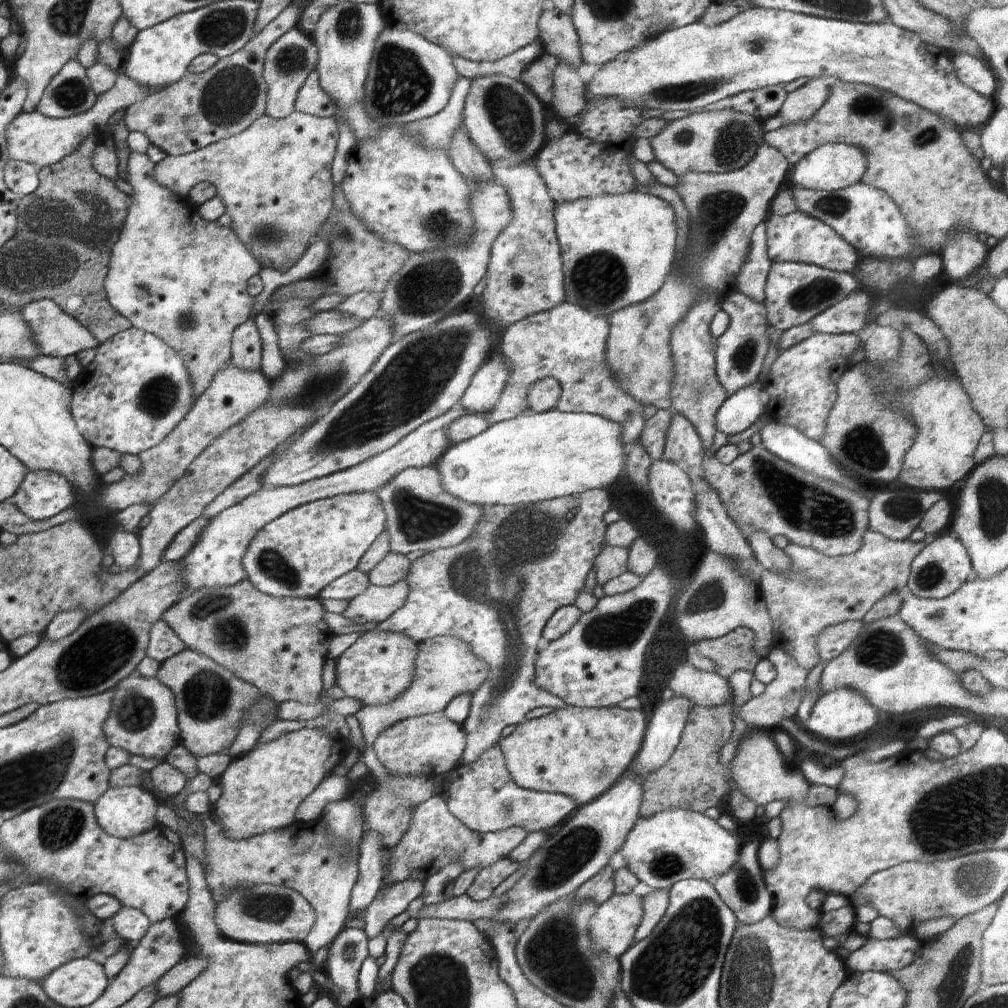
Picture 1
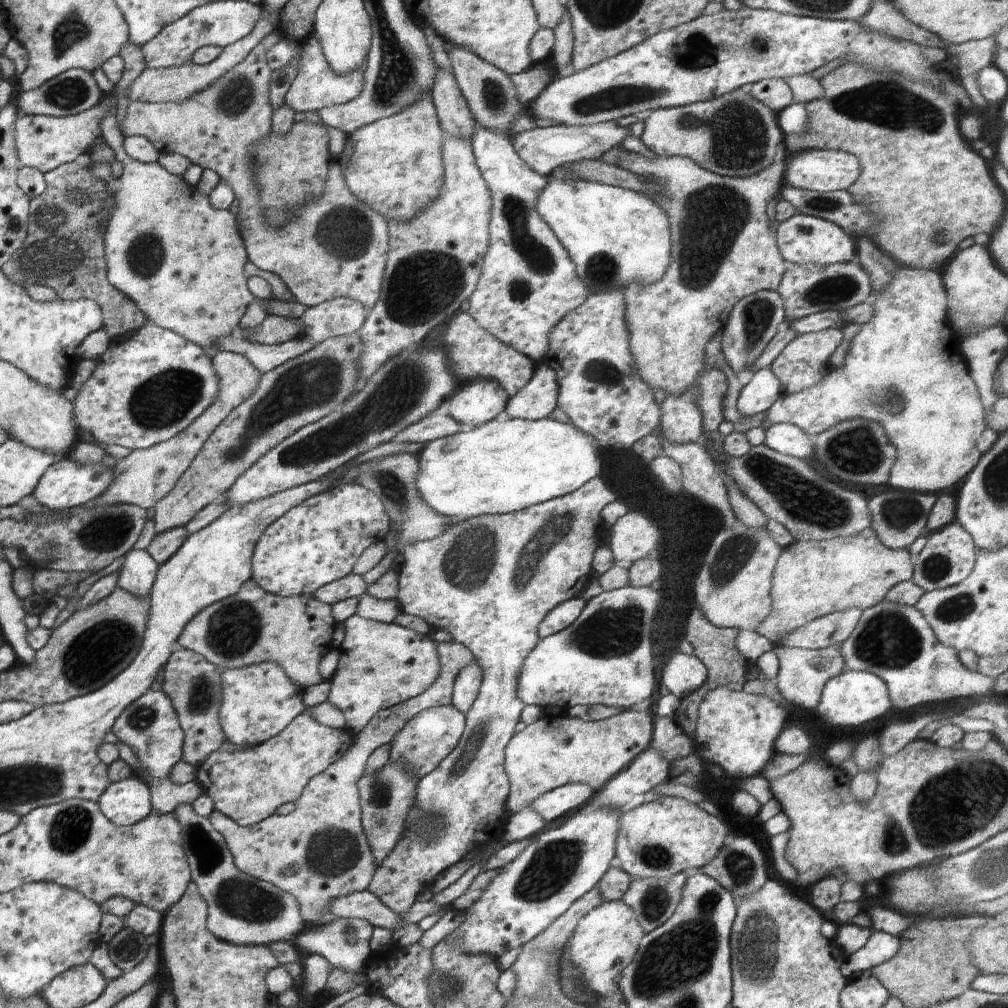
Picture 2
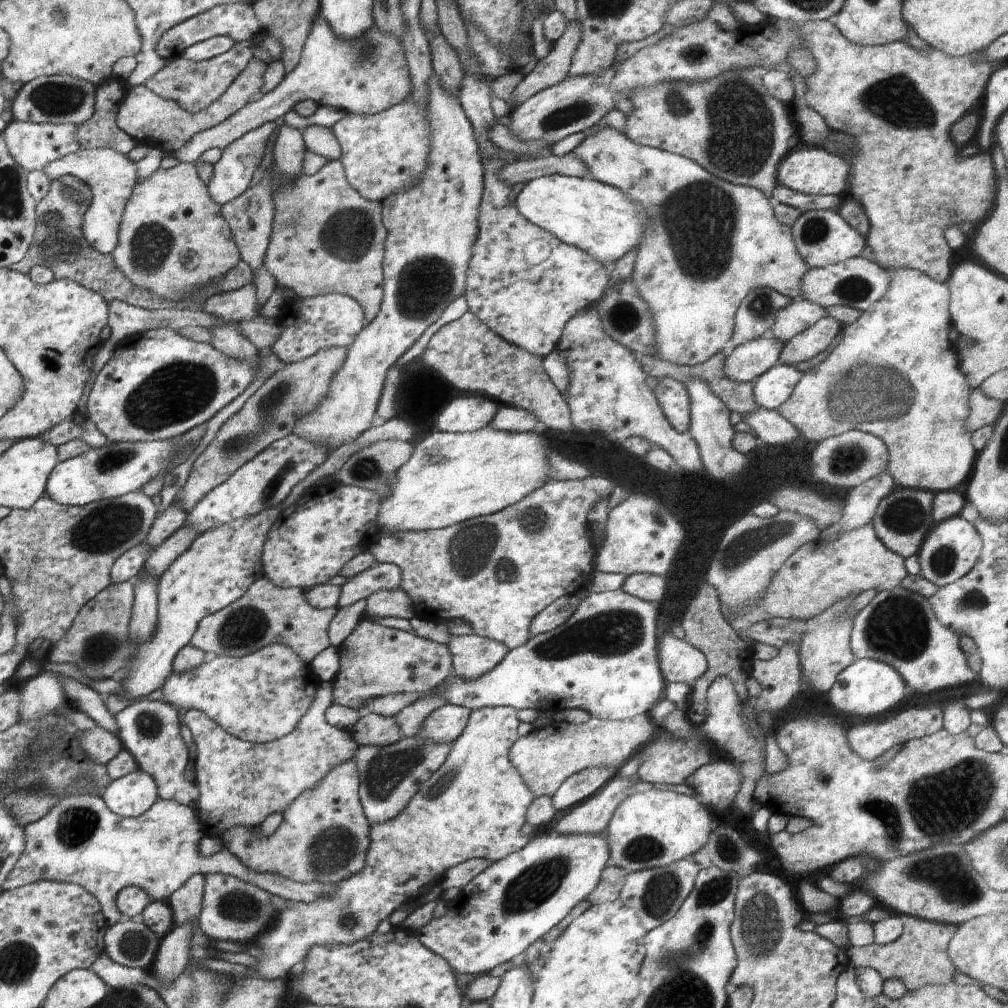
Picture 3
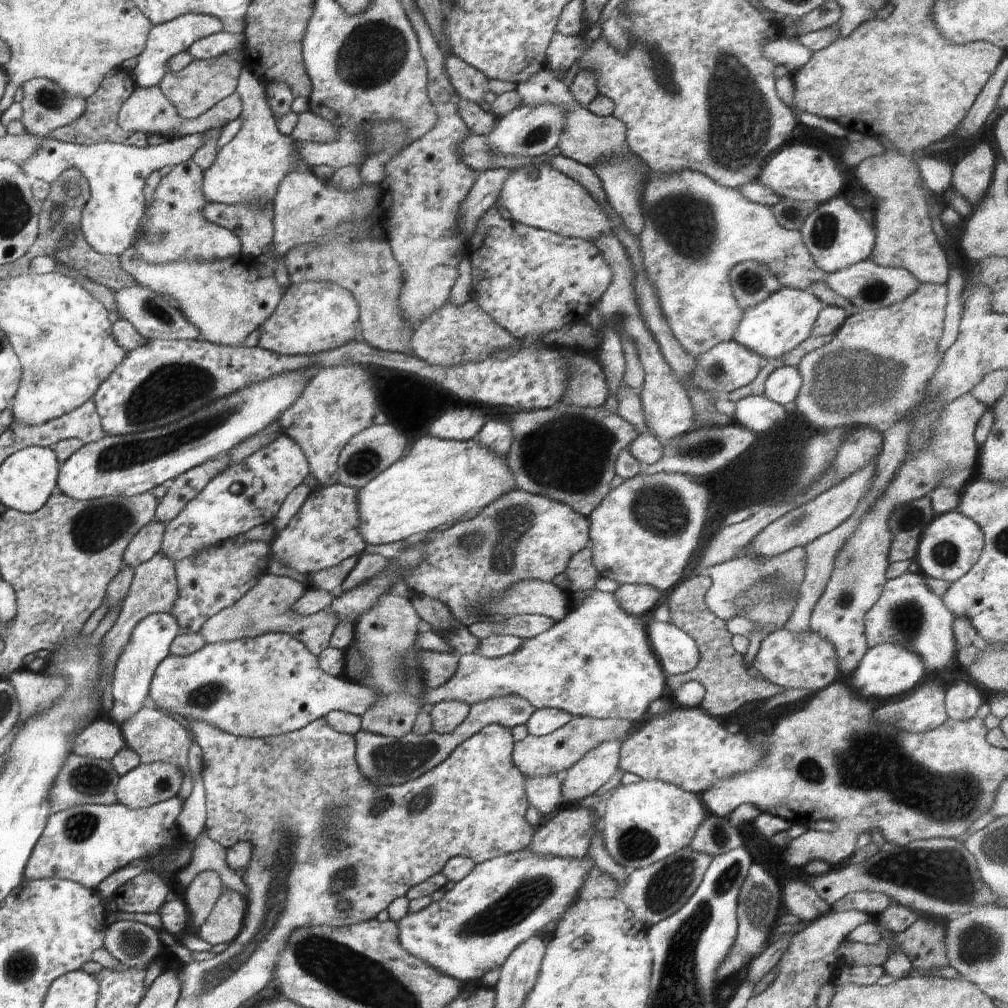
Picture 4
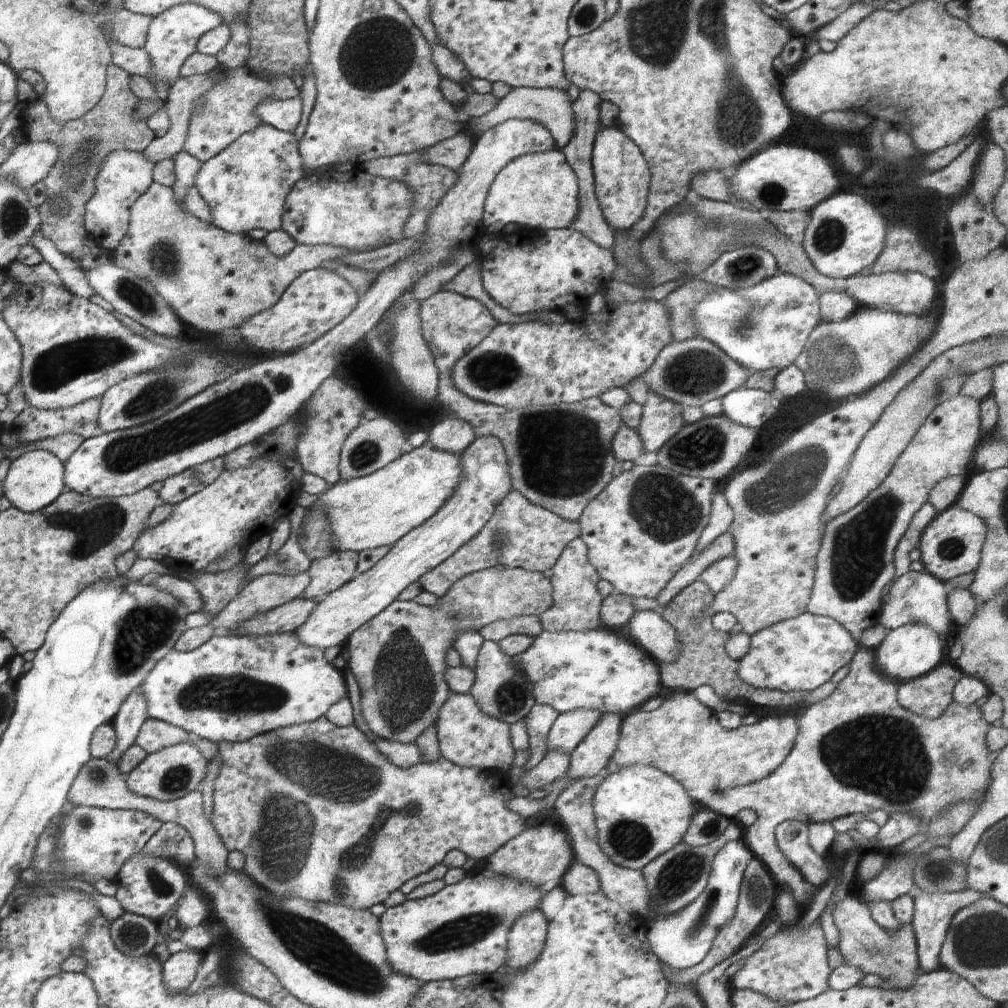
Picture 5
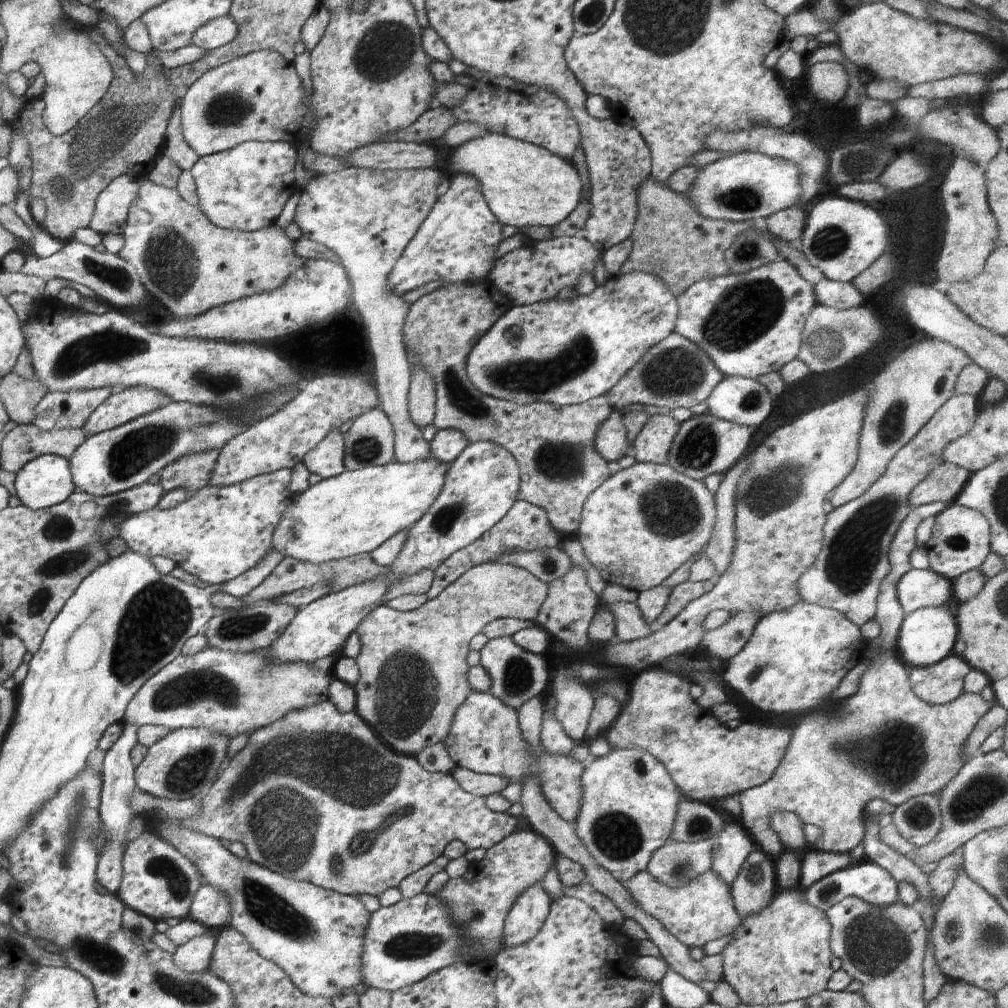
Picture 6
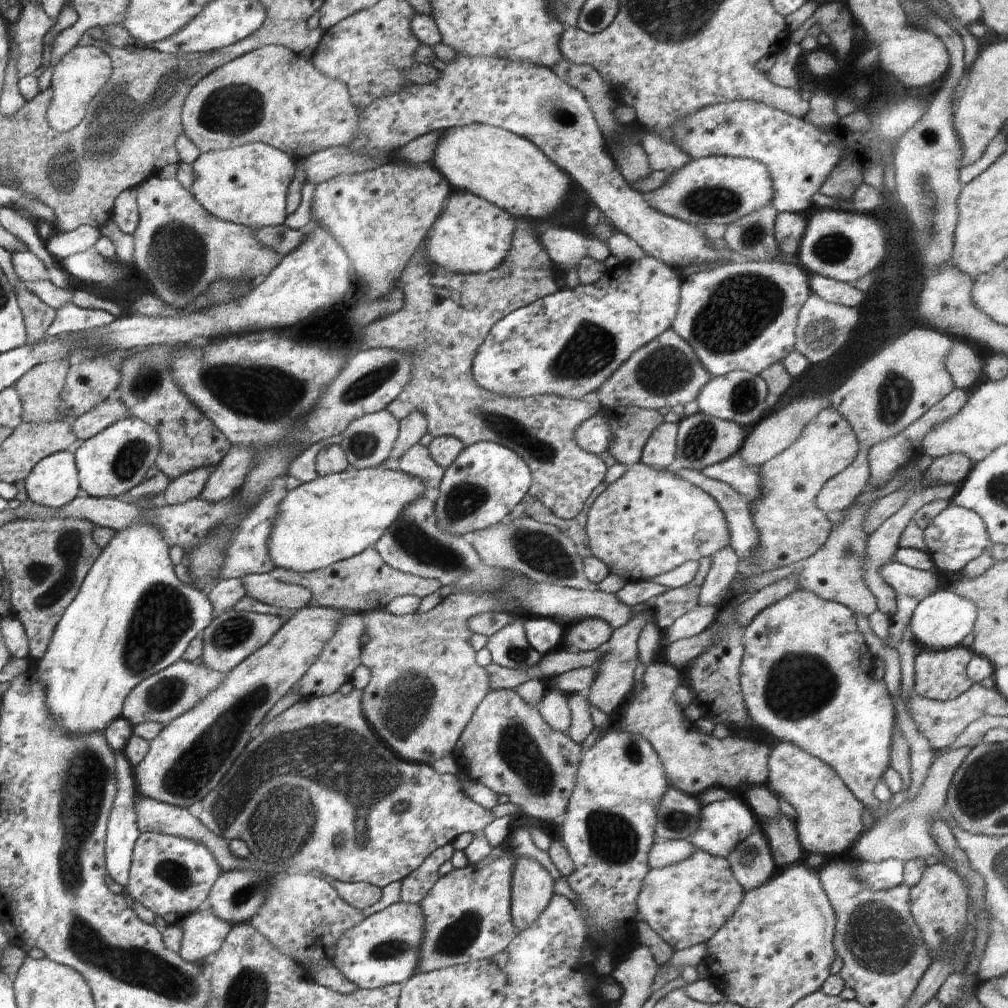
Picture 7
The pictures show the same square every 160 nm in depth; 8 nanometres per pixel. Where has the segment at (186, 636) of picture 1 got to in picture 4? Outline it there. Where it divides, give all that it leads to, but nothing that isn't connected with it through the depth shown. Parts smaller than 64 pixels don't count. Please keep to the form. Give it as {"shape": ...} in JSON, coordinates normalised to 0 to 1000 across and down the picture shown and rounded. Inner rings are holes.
{"shape":[[[266,567],[259,571],[256,579],[246,585],[238,595],[209,611],[196,629],[201,631],[205,639],[212,639],[254,633],[264,628],[284,628],[295,633],[309,648],[315,651],[326,642],[327,633],[336,618],[336,613],[326,601],[304,611],[294,609],[290,601],[304,584],[304,581],[297,576]]]}

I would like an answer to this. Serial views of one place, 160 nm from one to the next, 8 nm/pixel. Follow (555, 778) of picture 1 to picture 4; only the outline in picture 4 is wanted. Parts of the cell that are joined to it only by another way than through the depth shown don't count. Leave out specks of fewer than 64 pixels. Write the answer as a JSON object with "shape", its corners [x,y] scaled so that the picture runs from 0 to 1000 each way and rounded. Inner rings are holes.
{"shape":[[[568,711],[558,722],[543,729],[531,731],[522,729],[522,732],[511,735],[509,738],[508,756],[524,773],[544,769],[557,770],[568,758],[579,752],[582,746],[594,741],[604,734],[621,734],[631,724],[632,718],[619,713],[590,713],[589,711]]]}

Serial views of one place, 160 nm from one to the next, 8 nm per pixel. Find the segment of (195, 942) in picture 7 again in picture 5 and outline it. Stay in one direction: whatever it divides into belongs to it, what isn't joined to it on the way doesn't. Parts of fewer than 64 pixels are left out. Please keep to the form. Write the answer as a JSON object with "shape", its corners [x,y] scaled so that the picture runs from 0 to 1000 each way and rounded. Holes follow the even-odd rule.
{"shape":[[[185,941],[170,946],[162,956],[162,975],[169,985],[183,985],[192,974],[194,964],[200,956],[202,944]]]}

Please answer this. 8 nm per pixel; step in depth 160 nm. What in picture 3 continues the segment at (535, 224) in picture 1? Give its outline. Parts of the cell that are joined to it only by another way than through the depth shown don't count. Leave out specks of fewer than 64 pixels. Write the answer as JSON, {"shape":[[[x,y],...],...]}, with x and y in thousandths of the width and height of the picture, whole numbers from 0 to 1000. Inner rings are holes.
{"shape":[[[461,73],[454,93],[455,102],[473,134],[477,162],[481,169],[480,188],[475,204],[475,231],[468,245],[459,294],[463,298],[465,309],[488,329],[526,351],[541,355],[551,347],[563,318],[572,310],[596,298],[604,279],[603,266],[576,246],[560,242],[543,228],[522,218],[513,207],[512,199],[506,198],[508,185],[495,174],[495,169],[505,161],[493,154],[494,147],[485,138],[485,128],[495,120],[486,106],[490,95],[485,85],[486,79],[476,74]]]}

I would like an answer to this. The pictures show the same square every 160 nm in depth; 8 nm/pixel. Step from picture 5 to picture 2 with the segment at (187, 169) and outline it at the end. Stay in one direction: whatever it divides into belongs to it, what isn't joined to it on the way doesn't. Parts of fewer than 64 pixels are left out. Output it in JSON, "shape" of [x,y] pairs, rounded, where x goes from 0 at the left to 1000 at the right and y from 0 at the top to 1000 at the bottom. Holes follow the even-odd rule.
{"shape":[[[110,94],[109,109],[107,109],[105,117],[99,121],[100,136],[102,136],[107,145],[111,147],[114,157],[121,161],[121,169],[123,170],[121,171],[121,175],[117,178],[117,188],[113,193],[115,207],[113,208],[113,212],[109,215],[109,218],[107,218],[105,232],[103,232],[103,238],[105,239],[107,279],[109,279],[111,283],[114,283],[119,290],[123,290],[127,296],[131,296],[133,302],[135,302],[135,306],[139,306],[139,308],[143,310],[143,313],[147,315],[147,318],[155,321],[155,323],[159,323],[159,325],[178,330],[179,333],[183,333],[185,337],[188,337],[192,339],[192,341],[197,342],[198,345],[202,345],[202,349],[206,351],[206,355],[211,355],[217,347],[214,339],[216,339],[218,335],[222,335],[222,333],[226,333],[226,331],[230,331],[230,329],[235,327],[239,316],[244,311],[246,302],[252,300],[253,295],[248,291],[245,284],[246,274],[243,272],[243,265],[246,256],[241,237],[237,232],[230,210],[226,207],[214,208],[214,206],[211,206],[207,194],[202,194],[194,183],[188,183],[183,179],[183,175],[179,175],[179,173],[167,171],[167,169],[163,168],[157,161],[139,162],[125,154],[125,151],[122,149],[123,136],[115,118],[116,105],[113,107],[113,103],[115,103],[115,97]]]}

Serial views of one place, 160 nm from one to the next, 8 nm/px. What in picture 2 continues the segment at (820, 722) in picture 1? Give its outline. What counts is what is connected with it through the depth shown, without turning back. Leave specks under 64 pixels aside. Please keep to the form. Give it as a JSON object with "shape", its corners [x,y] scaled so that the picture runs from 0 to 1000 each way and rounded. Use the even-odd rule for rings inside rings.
{"shape":[[[839,665],[831,671],[827,671],[816,684],[810,706],[819,718],[825,718],[829,722],[847,722],[853,718],[861,718],[865,714],[871,714],[883,704],[885,696],[881,690],[879,679],[865,667]]]}

